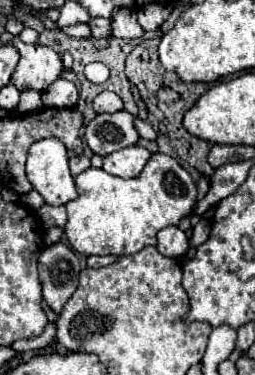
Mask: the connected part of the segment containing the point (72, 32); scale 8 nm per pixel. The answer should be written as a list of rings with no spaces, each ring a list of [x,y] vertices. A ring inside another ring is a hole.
[[[73,24],[67,28],[59,28],[59,30],[63,30],[67,36],[73,36],[73,38],[91,38],[91,30],[87,24]]]

